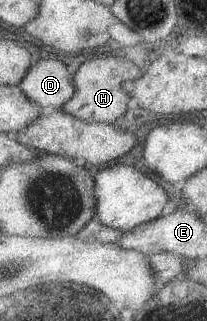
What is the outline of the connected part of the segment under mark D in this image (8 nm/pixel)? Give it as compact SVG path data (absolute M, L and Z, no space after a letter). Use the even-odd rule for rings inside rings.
M55 58L37 59L19 86L39 106L52 106L55 110L63 108L75 96L75 92L77 92L74 70L67 66L65 62L61 62L61 58L57 60Z

